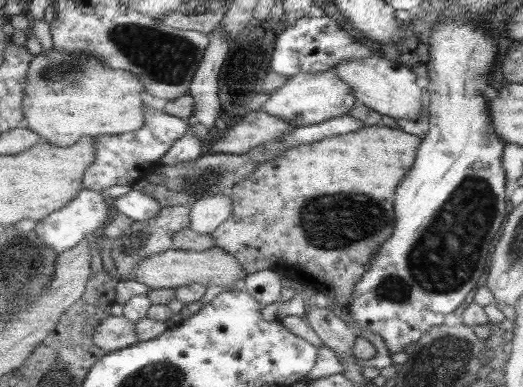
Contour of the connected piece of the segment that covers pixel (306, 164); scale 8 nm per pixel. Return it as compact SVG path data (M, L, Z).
M375 125L288 149L234 185L234 212L214 231L217 245L238 258L247 276L270 269L332 296L347 309L370 260L391 237L393 193L412 168L419 141L421 137Z

